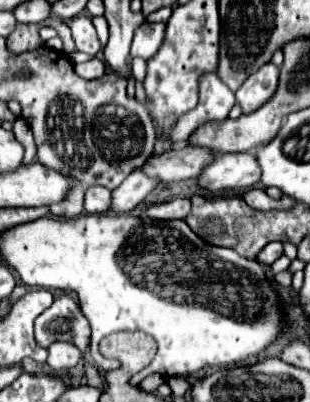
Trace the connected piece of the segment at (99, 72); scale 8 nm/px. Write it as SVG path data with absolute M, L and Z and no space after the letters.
M93 58L89 62L83 62L83 64L75 64L75 74L85 78L85 80L91 80L91 78L99 78L105 74L105 64L99 60L99 58Z

